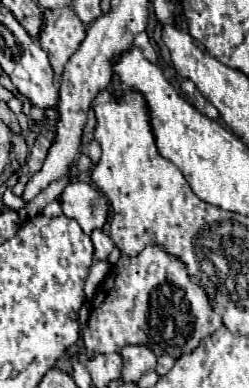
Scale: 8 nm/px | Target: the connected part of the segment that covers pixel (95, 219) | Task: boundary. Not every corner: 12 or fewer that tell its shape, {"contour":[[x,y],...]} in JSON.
{"contour":[[67,183],[65,217],[85,233],[101,229],[109,203],[89,183]]}

